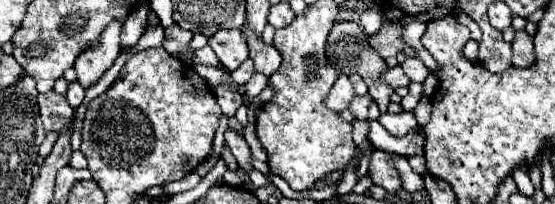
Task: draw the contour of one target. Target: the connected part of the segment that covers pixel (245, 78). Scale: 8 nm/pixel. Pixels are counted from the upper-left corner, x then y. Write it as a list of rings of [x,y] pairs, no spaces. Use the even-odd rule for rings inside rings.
[[[248,59],[248,61],[244,61],[236,71],[232,71],[232,79],[234,79],[236,83],[244,85],[244,83],[248,83],[248,81],[250,81],[252,73],[254,73],[254,65],[252,65],[252,63],[250,63],[250,59]]]

